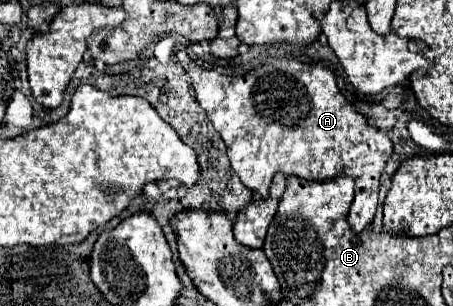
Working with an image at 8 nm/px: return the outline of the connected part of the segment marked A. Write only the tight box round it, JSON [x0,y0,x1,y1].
[177,51,393,233]

